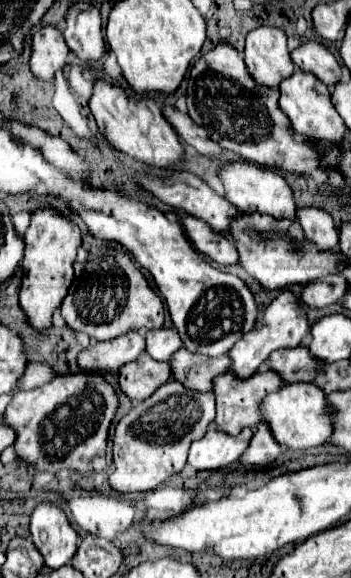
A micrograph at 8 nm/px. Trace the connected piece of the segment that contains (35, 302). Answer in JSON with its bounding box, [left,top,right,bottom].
[19,206,81,330]

